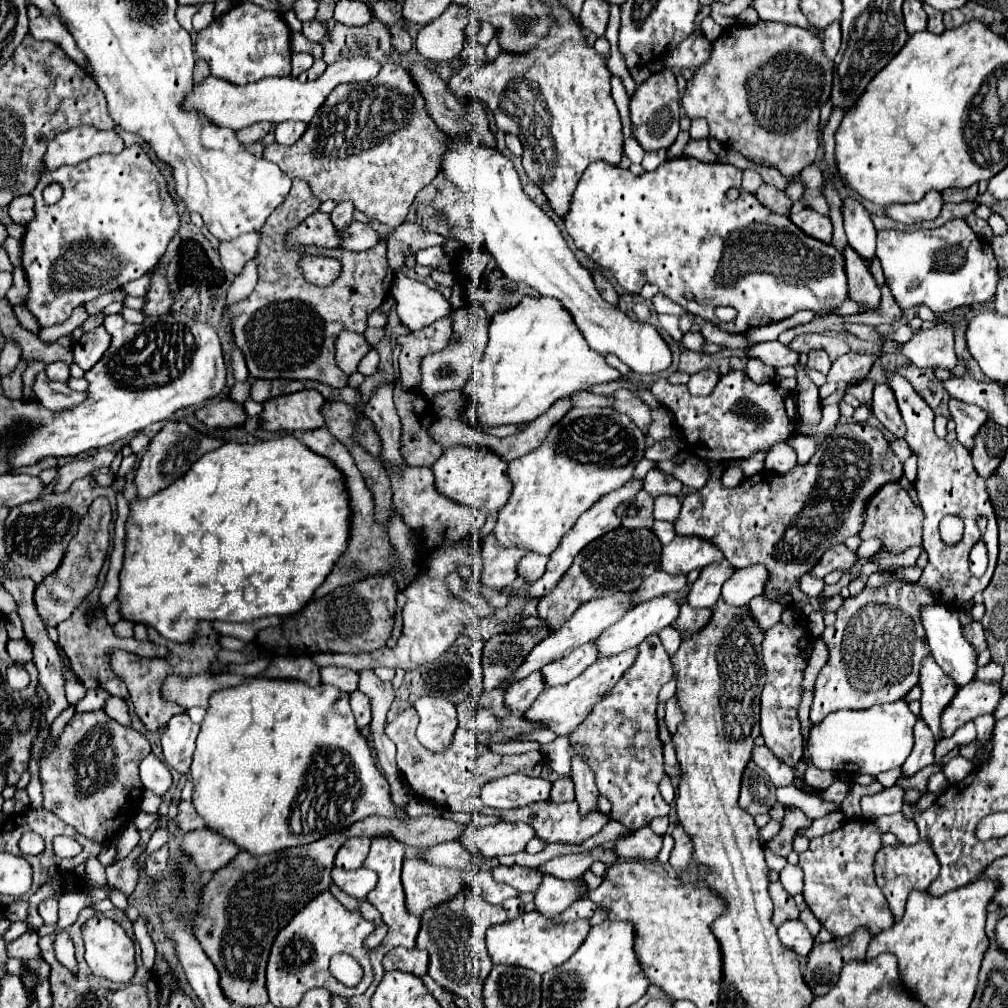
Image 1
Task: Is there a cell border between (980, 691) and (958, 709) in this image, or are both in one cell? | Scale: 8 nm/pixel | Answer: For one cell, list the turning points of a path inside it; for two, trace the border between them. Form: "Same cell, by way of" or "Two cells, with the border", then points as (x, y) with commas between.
Same cell, by way of (967, 699)

